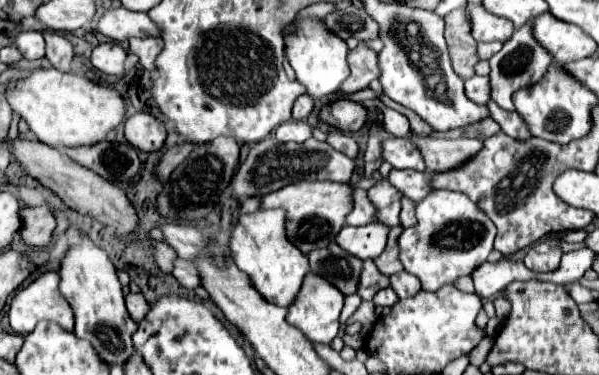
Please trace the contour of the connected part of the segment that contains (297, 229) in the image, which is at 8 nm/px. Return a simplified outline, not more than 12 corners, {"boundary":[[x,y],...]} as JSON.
{"boundary":[[299,182],[263,196],[287,210],[303,254],[327,248],[353,210],[351,184]]}

